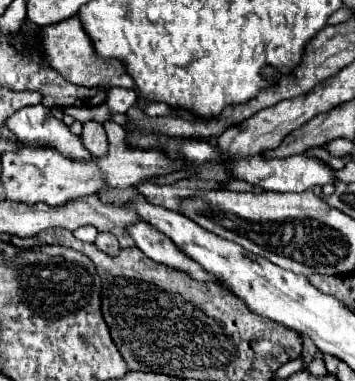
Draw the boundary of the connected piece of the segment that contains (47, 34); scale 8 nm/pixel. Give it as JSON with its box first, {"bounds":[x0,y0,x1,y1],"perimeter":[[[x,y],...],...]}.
{"bounds":[40,16,134,88],"perimeter":[[[78,16],[64,20],[60,24],[52,24],[40,30],[42,34],[42,46],[46,52],[48,64],[60,72],[68,82],[74,82],[78,86],[122,86],[122,88],[134,88],[132,76],[126,72],[124,64],[120,60],[108,60],[104,62],[100,56],[96,56],[96,50],[92,46],[90,36],[86,34],[82,22],[78,24]]]}

